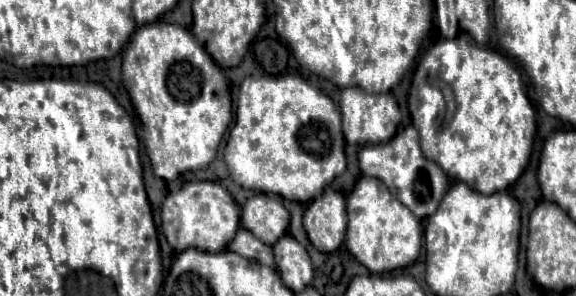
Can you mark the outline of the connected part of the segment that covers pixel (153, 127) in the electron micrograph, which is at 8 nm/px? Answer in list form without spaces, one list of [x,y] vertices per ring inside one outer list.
[[[149,23],[149,25],[141,25],[137,27],[137,31],[133,33],[125,53],[123,53],[123,85],[125,89],[129,91],[129,97],[139,119],[141,119],[141,125],[143,125],[143,143],[145,143],[145,149],[147,149],[147,155],[151,159],[151,169],[153,169],[153,175],[155,177],[161,177],[165,181],[175,181],[181,173],[185,171],[197,171],[197,169],[205,169],[213,159],[215,159],[215,153],[217,153],[217,147],[223,139],[223,133],[225,129],[229,127],[231,123],[231,95],[229,95],[229,85],[227,85],[227,79],[223,75],[223,71],[213,63],[211,55],[195,41],[193,33],[179,27],[179,25],[171,25],[171,23]]]

